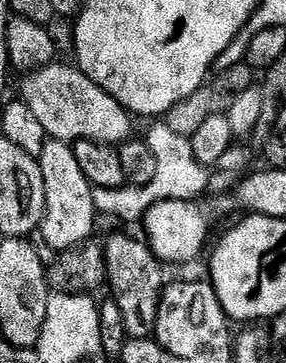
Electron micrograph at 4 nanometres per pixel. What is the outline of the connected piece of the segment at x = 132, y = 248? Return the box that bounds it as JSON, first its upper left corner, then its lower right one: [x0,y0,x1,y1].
[103,236,167,340]

